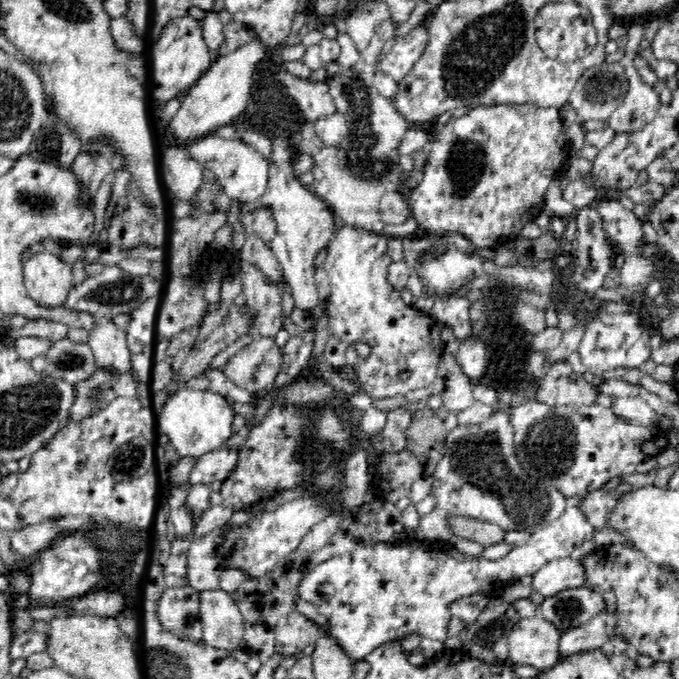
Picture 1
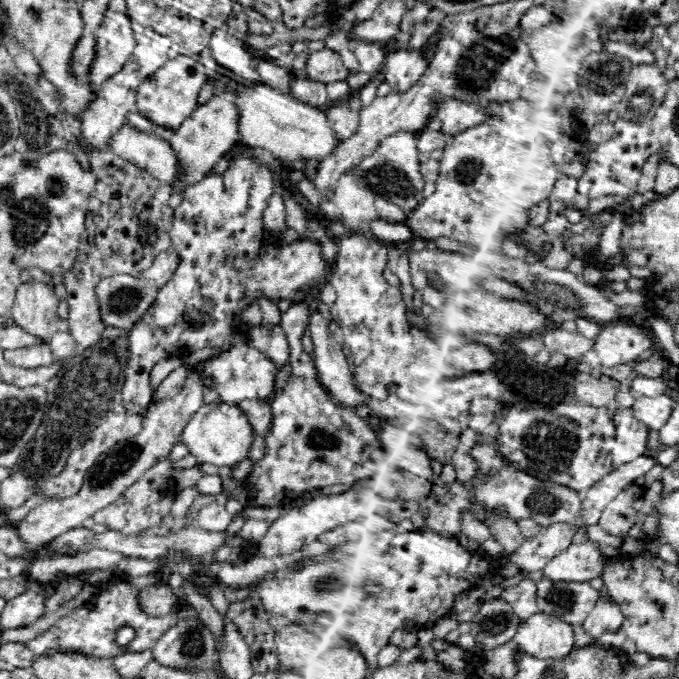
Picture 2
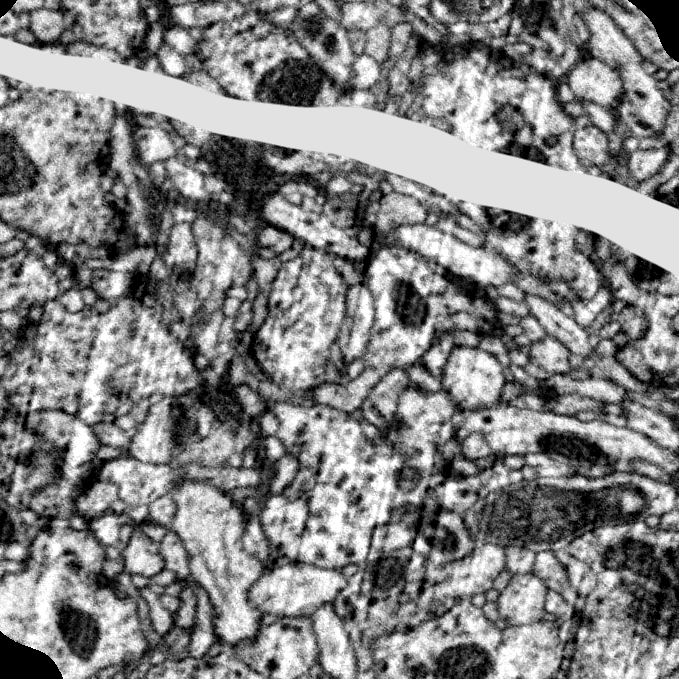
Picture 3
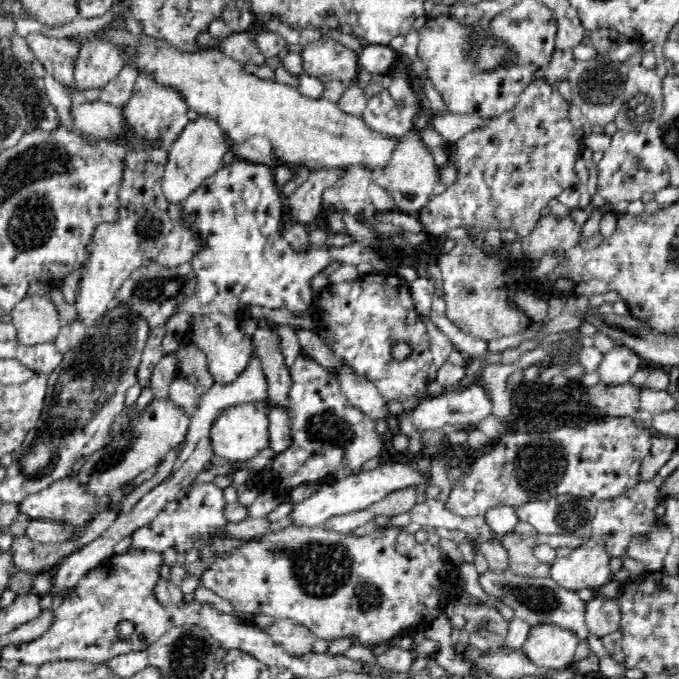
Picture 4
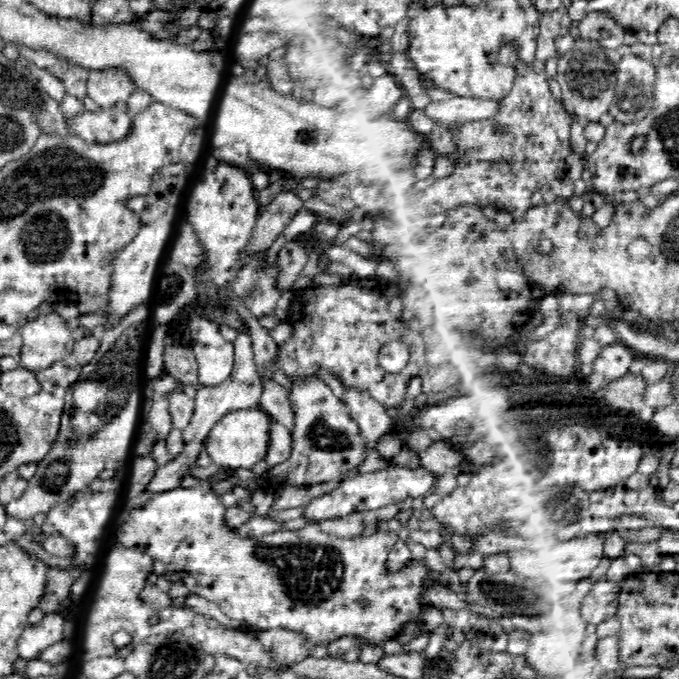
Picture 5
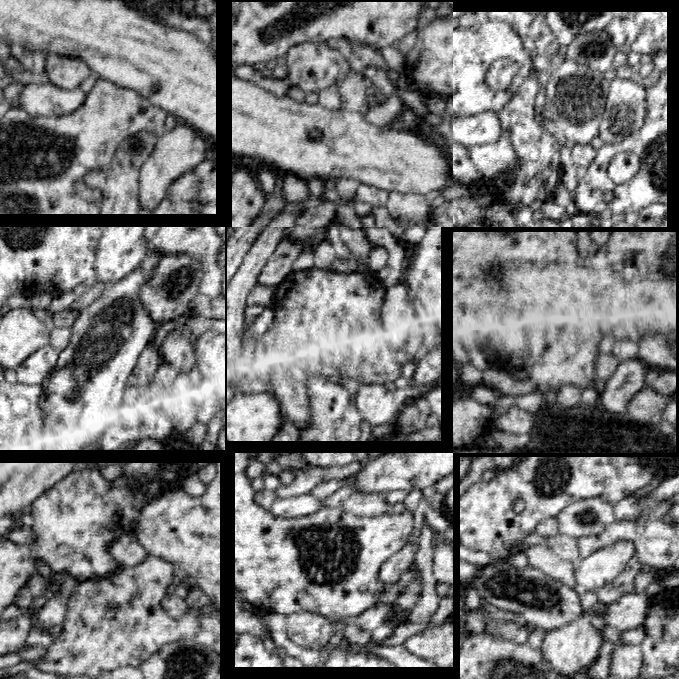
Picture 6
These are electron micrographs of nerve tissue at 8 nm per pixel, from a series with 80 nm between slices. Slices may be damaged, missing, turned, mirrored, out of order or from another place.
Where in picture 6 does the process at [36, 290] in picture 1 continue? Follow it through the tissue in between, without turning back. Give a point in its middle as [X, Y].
[21, 333]

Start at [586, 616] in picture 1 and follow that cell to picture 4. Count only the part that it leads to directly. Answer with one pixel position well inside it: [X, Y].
[537, 600]

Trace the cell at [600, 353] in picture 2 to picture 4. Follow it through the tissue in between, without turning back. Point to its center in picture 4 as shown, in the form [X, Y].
[616, 369]

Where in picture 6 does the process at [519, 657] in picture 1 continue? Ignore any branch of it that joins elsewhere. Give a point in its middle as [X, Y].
[575, 646]

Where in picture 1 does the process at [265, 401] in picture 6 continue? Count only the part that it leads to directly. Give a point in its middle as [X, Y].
[198, 421]

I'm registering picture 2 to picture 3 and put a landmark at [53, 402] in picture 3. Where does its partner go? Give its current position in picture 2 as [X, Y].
[507, 124]

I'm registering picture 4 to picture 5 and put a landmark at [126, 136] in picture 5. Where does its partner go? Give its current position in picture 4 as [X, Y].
[108, 123]

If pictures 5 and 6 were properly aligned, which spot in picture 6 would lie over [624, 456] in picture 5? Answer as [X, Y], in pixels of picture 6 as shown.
[646, 468]

